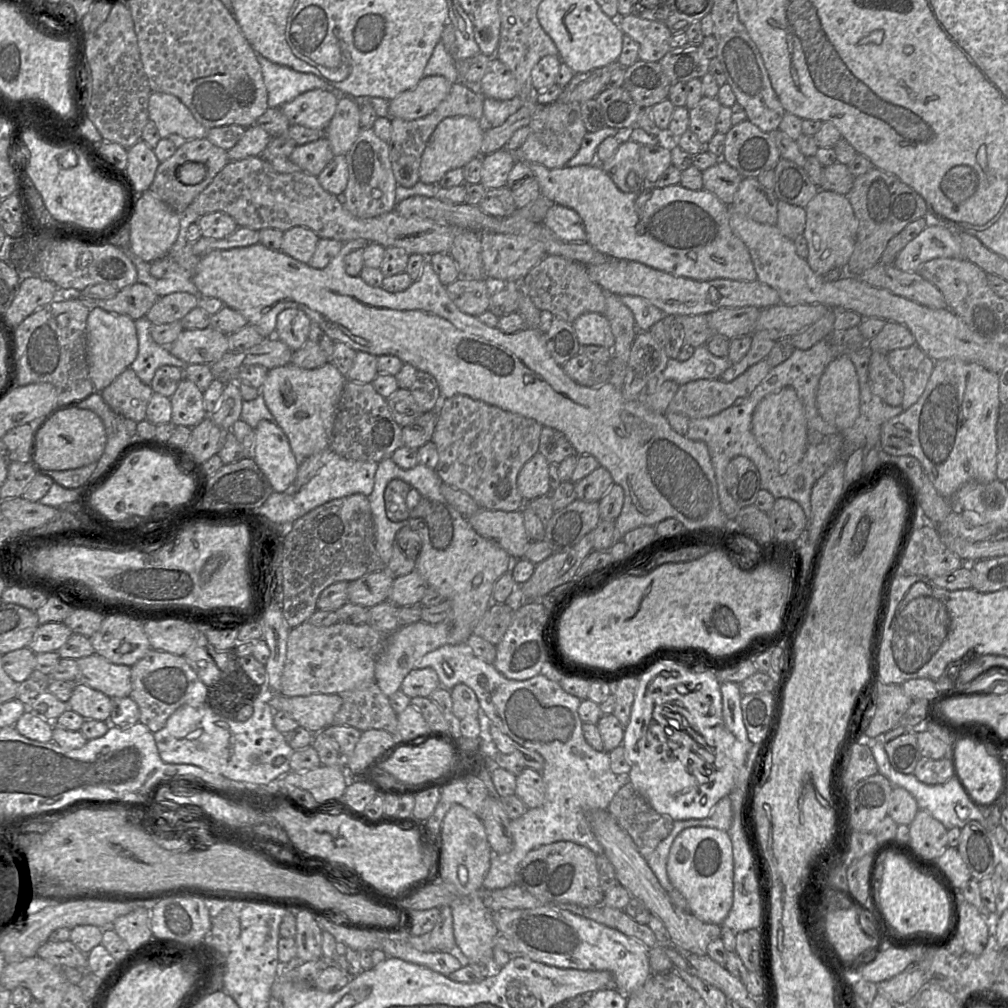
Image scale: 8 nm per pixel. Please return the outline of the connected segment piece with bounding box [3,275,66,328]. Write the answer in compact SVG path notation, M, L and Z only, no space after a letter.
M23 275L19 290L3 318L11 327L17 327L37 309L49 304L57 297L66 295L51 281L34 275Z

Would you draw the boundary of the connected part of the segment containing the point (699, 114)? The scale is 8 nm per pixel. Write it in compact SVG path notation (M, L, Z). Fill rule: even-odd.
M703 96L698 104L689 110L689 129L705 147L716 131L716 122L721 104L716 97Z

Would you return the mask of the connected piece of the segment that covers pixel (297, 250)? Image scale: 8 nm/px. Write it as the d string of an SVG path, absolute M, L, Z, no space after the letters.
M296 226L284 232L281 251L304 264L308 264L319 240L320 238L311 229Z

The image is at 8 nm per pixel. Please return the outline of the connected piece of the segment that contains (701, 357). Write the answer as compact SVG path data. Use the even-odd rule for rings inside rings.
M706 345L695 348L693 355L686 361L670 359L662 372L664 380L674 381L679 386L696 380L717 380L731 366L727 358L716 357ZM708 365L714 365L714 372L708 373Z

